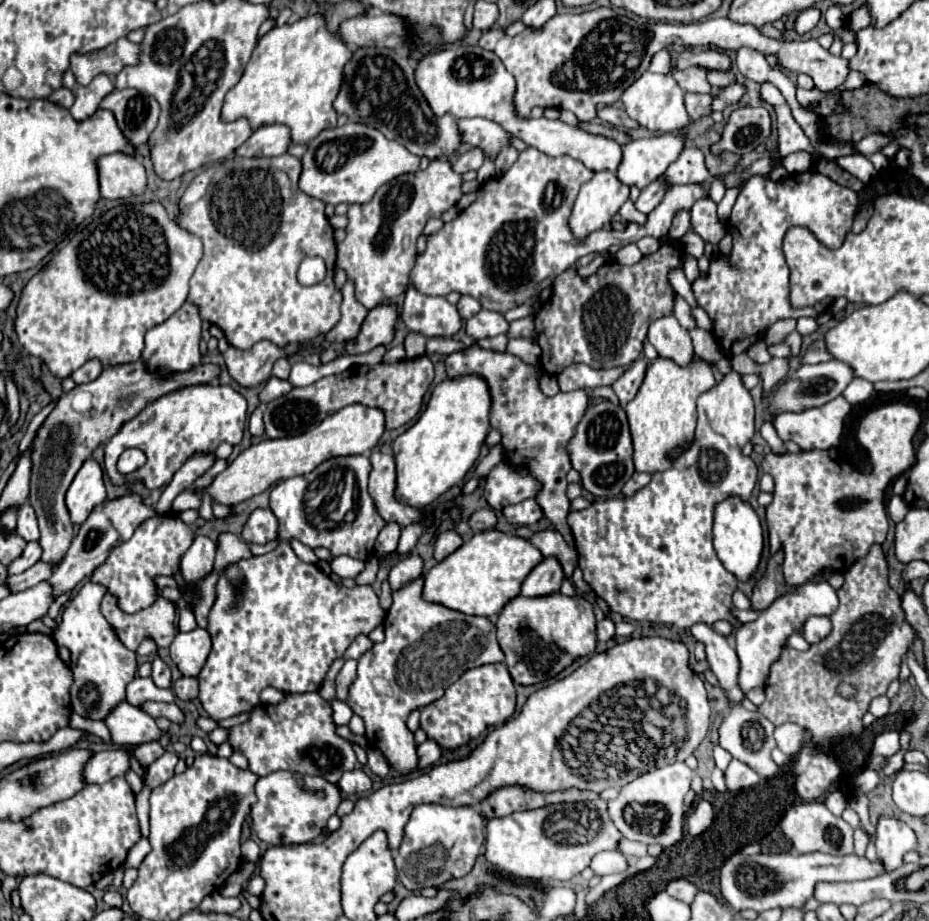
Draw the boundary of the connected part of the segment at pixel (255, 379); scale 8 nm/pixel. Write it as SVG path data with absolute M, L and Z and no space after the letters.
M258 341L244 351L230 345L223 356L227 370L240 385L256 387L270 377L274 363L280 357L290 357L290 353L272 341Z

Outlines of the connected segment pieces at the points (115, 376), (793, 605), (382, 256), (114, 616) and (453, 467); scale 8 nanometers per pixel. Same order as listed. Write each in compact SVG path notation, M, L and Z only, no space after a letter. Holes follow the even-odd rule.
M126 363L124 367L106 367L96 381L88 383L88 385L92 385L92 389L88 385L78 385L72 391L64 393L56 401L56 407L52 409L52 413L46 417L46 421L38 429L36 439L32 443L32 453L30 453L32 477L30 477L28 501L34 507L38 525L40 525L40 539L38 539L40 547L42 547L40 561L58 567L58 563L66 557L74 527L72 527L72 521L70 521L70 515L68 515L68 509L64 503L64 495L66 495L74 475L78 473L82 463L92 455L92 451L100 443L104 443L112 435L116 435L120 431L120 427L126 421L134 419L148 403L160 399L166 393L182 389L182 387L208 385L218 377L220 377L220 365L212 365L212 363L200 363L200 365L192 367L190 371L170 373L166 377L164 377L164 373L150 371L144 365ZM76 389L86 389L92 395L90 409L76 411L72 407Z
M814 581L798 585L792 593L780 595L768 609L760 611L758 619L752 623L744 623L736 631L736 653L740 659L740 675L738 675L738 687L742 693L748 693L750 689L764 687L772 663L780 657L782 649L786 647L786 639L794 633L802 633L802 625L812 615L832 615L838 609L838 597L836 591L828 585L828 581Z
M438 157L438 159L432 159L426 169L400 175L400 177L392 179L390 183L382 185L368 203L350 205L350 209L346 213L346 217L348 217L346 239L338 245L336 265L346 271L348 279L354 283L356 299L366 309L374 309L374 307L382 305L384 301L388 301L396 295L402 295L408 289L408 271L412 269L412 263L416 261L418 235L422 233L422 229L430 217L440 217L446 209L450 209L458 203L458 199L462 197L460 187L462 187L462 179L452 169L450 161L446 157Z
M104 595L102 599L102 615L112 625L120 641L132 651L136 651L144 637L152 637L159 648L168 648L176 631L174 631L174 607L164 597L156 599L156 603L136 615L124 615L116 607L116 597Z
M478 375L442 381L428 401L422 417L394 441L396 459L396 501L412 507L428 507L450 487L462 483L480 455L482 443L490 431L490 395L488 385Z

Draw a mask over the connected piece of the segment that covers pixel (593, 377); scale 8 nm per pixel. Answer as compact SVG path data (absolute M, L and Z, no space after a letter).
M574 363L570 367L566 367L560 375L558 375L558 385L560 391L576 391L576 389L596 389L602 385L612 385L618 377L620 371L624 371L626 367L616 367L616 369L592 369L588 365L582 363Z

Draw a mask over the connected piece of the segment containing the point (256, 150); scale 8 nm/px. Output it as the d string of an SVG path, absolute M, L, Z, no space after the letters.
M260 127L246 143L236 149L238 157L276 157L286 153L290 145L288 127Z

